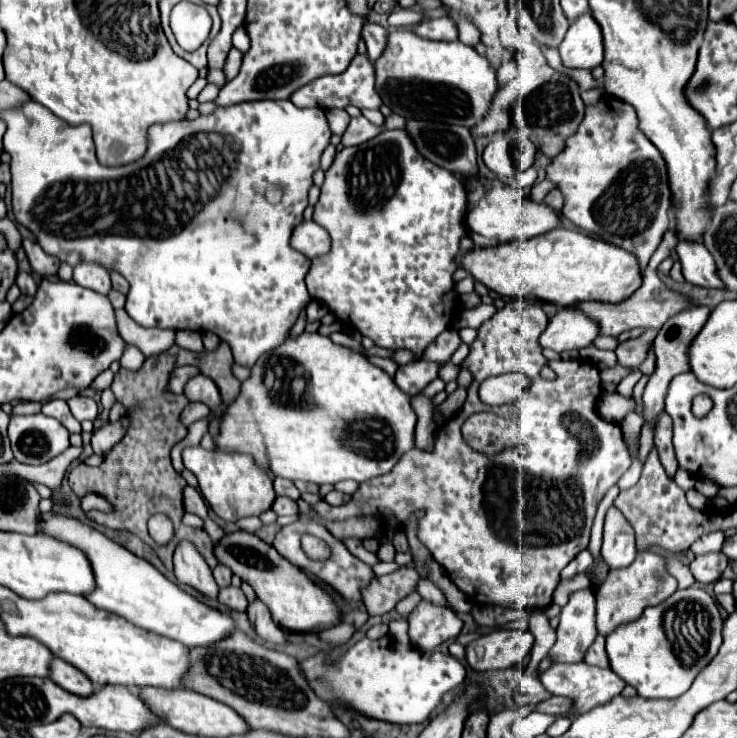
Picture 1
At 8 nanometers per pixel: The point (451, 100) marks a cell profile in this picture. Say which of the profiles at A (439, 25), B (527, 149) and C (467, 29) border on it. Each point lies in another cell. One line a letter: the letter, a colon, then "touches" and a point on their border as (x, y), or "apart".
A: touches (431, 39)
B: apart
C: touches (465, 43)

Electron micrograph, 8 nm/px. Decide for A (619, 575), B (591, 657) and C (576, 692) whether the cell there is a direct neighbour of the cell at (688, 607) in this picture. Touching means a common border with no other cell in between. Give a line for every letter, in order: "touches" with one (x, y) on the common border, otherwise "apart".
A: touches (643, 611)
B: touches (606, 652)
C: touches (617, 675)

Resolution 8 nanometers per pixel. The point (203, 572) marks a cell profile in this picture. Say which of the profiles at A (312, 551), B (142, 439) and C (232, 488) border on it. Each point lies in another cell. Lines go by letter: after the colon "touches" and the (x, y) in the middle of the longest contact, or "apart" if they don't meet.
A: apart
B: touches (196, 549)
C: apart

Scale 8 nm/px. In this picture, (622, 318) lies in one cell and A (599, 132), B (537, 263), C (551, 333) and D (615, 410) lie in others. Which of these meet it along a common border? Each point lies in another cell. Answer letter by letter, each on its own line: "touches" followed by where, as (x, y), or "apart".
A: touches (656, 250)
B: touches (609, 301)
C: touches (588, 317)
D: apart

